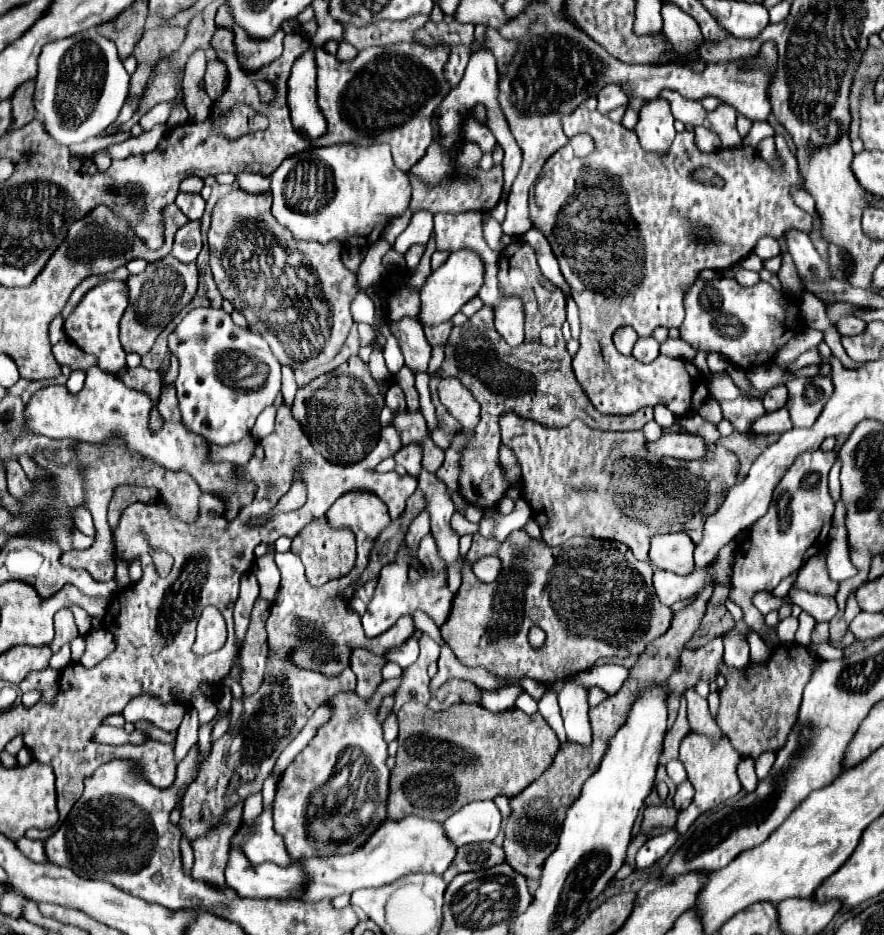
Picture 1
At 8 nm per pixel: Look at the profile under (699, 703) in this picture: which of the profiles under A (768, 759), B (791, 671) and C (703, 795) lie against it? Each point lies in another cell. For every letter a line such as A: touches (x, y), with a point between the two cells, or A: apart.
A: apart
B: touches (718, 726)
C: touches (707, 735)

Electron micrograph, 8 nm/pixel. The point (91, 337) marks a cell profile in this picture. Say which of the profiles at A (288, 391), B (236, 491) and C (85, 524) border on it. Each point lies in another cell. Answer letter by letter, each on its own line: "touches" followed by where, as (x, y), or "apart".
A: apart
B: touches (105, 370)
C: apart

